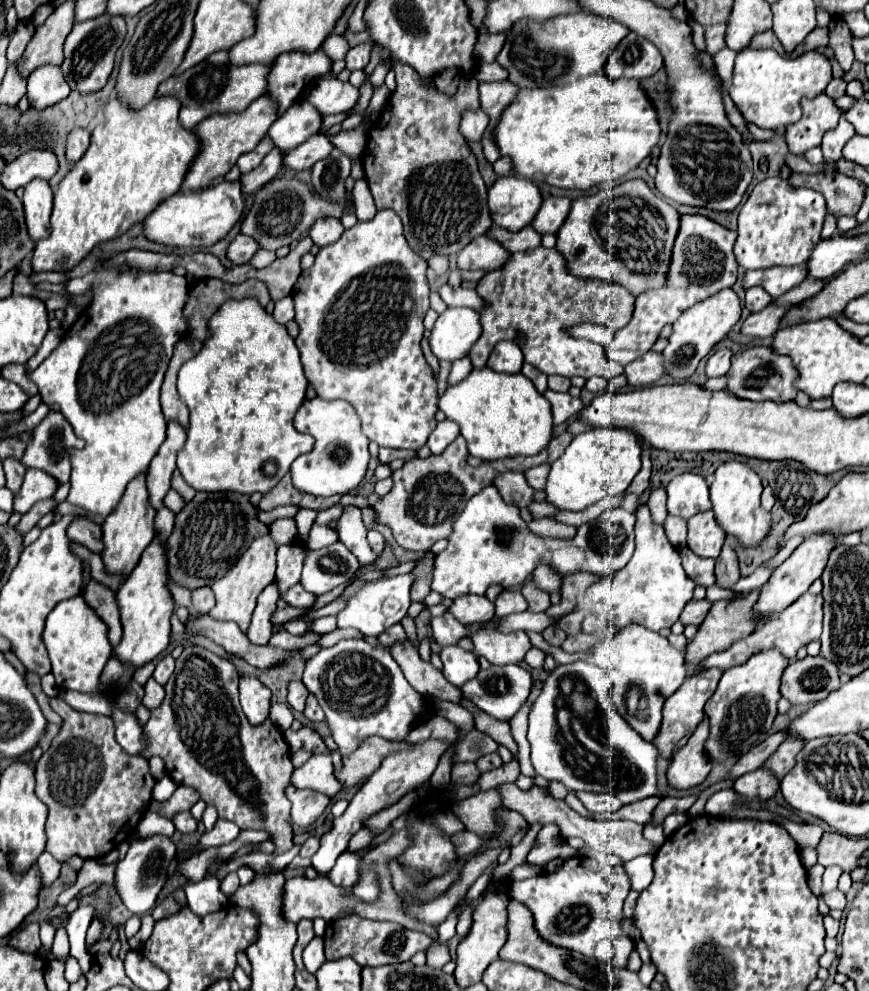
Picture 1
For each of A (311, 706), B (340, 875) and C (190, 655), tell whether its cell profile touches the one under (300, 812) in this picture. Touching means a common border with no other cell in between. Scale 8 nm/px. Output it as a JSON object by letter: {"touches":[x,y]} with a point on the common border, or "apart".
{"A":"apart","B":"apart","C":{"touches":[288,802]}}

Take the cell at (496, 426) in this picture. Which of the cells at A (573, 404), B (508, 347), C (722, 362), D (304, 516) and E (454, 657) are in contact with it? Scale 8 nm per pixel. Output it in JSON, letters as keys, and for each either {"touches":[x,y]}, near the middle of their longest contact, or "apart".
{"A":{"touches":[550,409]},"B":{"touches":[500,371]},"C":"apart","D":"apart","E":"apart"}

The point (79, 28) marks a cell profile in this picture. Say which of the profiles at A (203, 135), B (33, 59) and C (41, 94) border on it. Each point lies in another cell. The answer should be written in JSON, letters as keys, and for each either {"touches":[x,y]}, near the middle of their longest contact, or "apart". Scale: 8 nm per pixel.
{"A":"apart","B":{"touches":[64,43]},"C":{"touches":[64,78]}}

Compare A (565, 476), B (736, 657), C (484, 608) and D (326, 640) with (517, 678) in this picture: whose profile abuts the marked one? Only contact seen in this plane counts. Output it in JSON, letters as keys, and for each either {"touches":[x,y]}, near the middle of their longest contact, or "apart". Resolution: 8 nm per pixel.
{"A":"apart","B":"apart","C":"apart","D":"apart"}

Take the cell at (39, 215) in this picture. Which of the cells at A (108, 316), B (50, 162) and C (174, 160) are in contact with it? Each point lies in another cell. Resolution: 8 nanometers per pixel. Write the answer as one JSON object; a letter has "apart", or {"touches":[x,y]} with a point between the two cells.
{"A":"apart","B":{"touches":[38,178]},"C":{"touches":[49,219]}}

